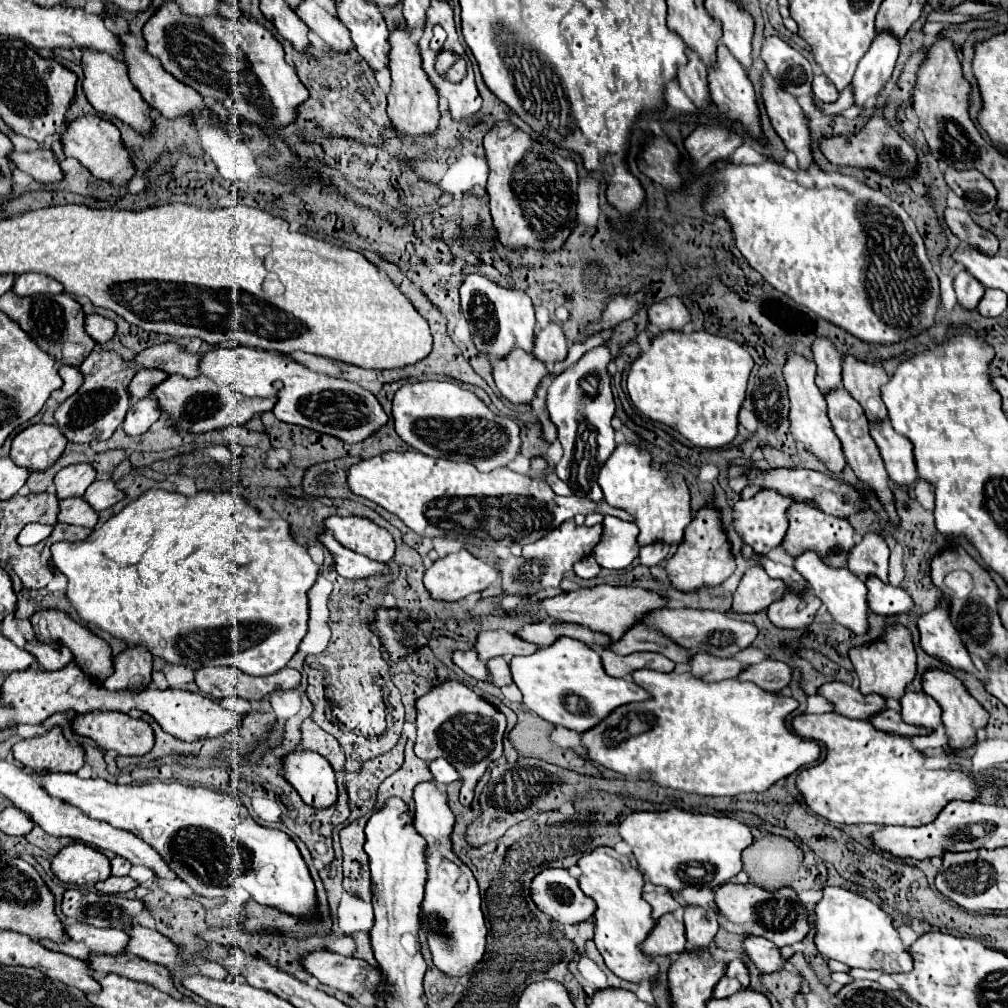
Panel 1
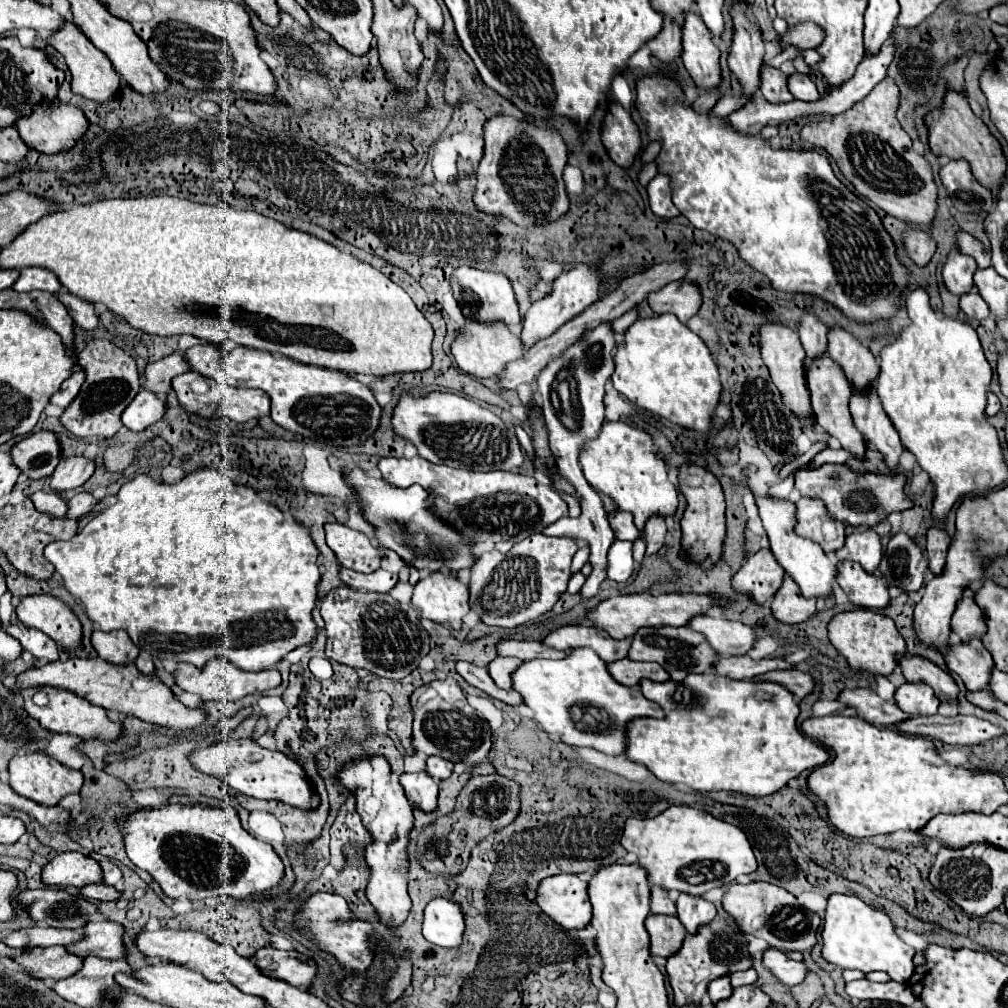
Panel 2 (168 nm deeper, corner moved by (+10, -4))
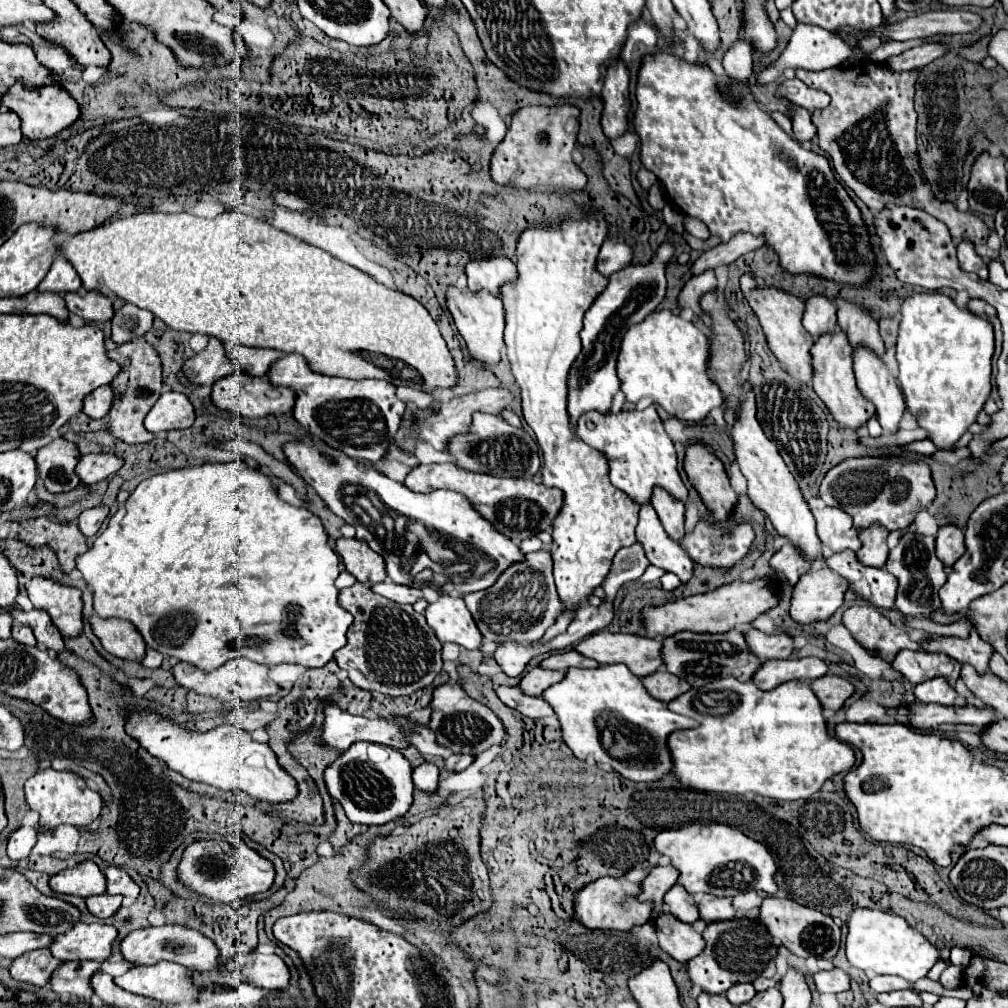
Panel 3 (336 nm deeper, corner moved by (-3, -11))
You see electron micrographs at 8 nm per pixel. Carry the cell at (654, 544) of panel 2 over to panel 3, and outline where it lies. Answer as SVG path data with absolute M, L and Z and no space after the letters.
M655 488L655 494L651 496L651 504L653 504L665 532L669 534L669 538L679 542L685 534L685 530L683 530L683 522L685 522L683 502L675 500L669 492L663 492L663 488Z

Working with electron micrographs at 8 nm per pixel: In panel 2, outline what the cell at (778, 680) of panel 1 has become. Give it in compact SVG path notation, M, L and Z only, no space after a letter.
M798 669L770 671L770 673L764 673L762 677L754 677L754 681L772 681L772 683L778 683L784 689L792 691L792 695L796 695L798 699L806 697L812 691L812 687L814 687L812 677L802 673L802 671L798 671Z

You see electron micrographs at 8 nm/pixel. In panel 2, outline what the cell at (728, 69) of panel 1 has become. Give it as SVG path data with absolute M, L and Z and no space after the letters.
M690 13L682 25L682 63L700 89L714 89L722 83L720 51L712 43L700 15Z

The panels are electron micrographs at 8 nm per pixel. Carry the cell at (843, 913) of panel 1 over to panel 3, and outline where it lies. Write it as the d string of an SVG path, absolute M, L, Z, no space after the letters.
M855 908L847 926L847 958L853 966L865 970L871 976L893 974L917 982L919 978L925 978L927 972L941 960L939 950L923 934L915 932L905 918L893 912Z

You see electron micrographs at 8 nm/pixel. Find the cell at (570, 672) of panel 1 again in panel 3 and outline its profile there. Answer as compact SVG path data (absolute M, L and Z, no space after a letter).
M623 664L599 666L595 670L581 670L569 668L565 680L553 684L543 692L543 700L551 704L555 710L565 744L573 750L579 760L593 758L597 764L607 764L623 778L631 782L657 782L671 774L671 752L667 748L667 738L675 730L695 728L695 720L675 714L667 708L667 704L655 700L643 686L643 682Z

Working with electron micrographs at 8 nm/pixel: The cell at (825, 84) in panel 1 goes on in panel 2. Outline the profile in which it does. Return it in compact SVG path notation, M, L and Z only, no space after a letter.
M792 73L788 77L788 87L790 87L790 93L800 101L816 101L816 99L820 99L818 89L816 89L814 81L808 75Z

